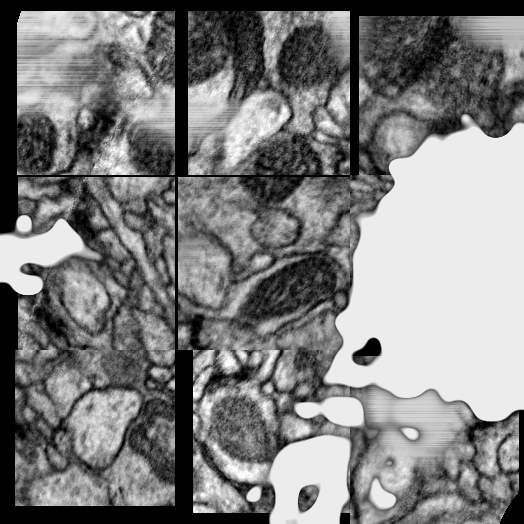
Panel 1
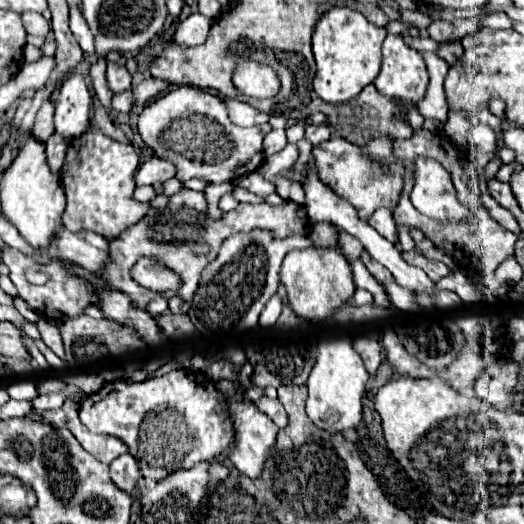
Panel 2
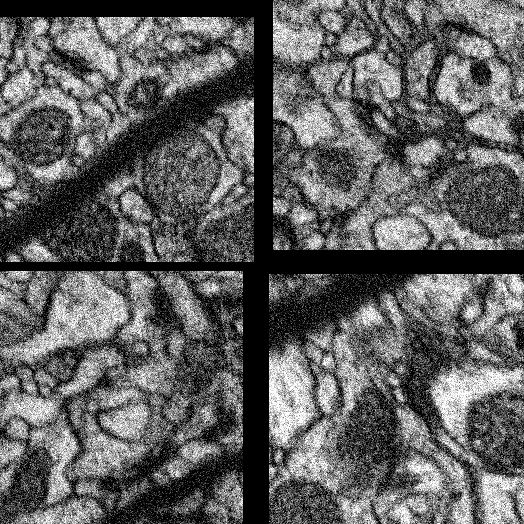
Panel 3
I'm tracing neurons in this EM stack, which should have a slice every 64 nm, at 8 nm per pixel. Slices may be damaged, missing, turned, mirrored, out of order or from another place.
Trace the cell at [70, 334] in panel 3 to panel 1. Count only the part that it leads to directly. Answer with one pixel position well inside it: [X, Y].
[101, 419]

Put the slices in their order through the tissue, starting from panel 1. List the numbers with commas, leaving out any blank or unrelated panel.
1, 2, 3

